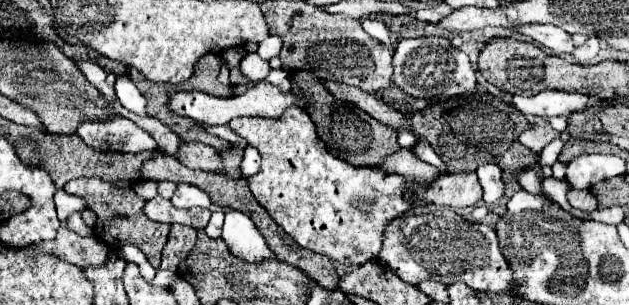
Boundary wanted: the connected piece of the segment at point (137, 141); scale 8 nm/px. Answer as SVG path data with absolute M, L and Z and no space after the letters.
M115 115L105 123L83 121L77 127L77 135L91 147L99 151L115 151L115 153L139 153L139 151L155 151L157 141L137 127L133 121Z

